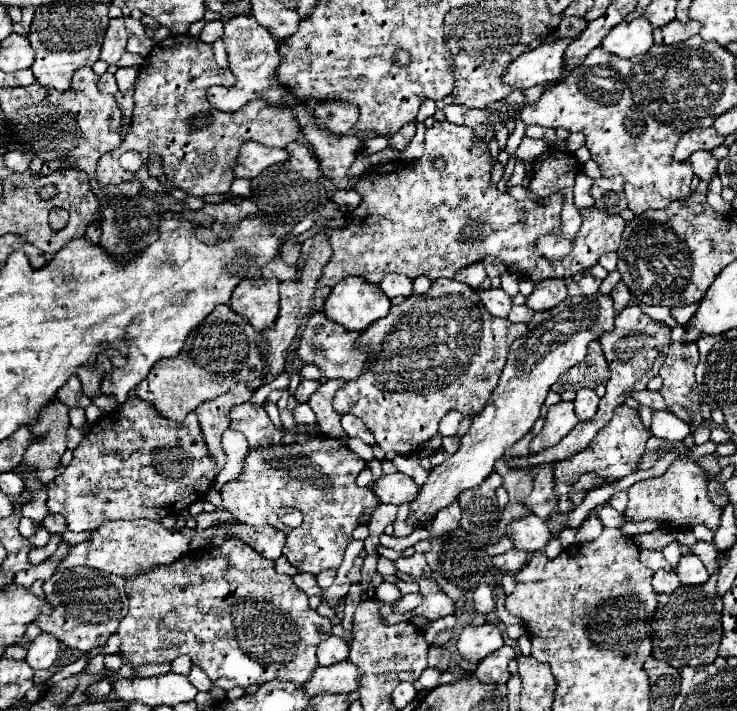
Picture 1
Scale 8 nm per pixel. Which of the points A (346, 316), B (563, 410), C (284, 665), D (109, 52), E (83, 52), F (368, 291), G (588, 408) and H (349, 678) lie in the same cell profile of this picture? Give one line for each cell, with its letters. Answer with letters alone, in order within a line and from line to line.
A F
B
C
D
E
G
H

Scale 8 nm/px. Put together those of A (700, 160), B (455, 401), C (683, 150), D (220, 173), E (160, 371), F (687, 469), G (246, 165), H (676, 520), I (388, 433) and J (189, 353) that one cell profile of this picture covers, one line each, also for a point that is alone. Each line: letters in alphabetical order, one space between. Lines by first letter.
A
B I
C
D
E J
F H
G

